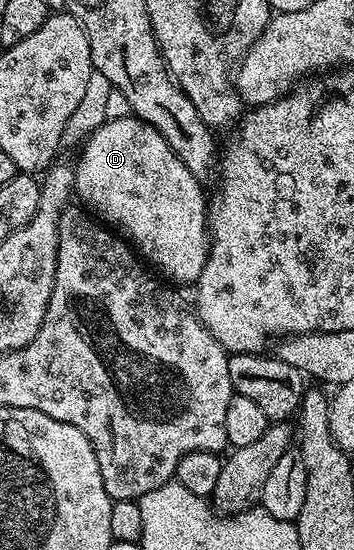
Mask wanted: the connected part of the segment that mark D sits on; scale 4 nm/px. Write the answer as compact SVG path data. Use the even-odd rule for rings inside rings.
M137 115L129 116L111 116L85 139L80 149L82 154L74 165L74 192L77 200L82 200L79 202L99 222L121 234L167 282L175 286L193 286L200 271L204 271L206 256L210 254L208 197L202 194L203 182L197 181L192 171L180 163L156 127L141 121Z

